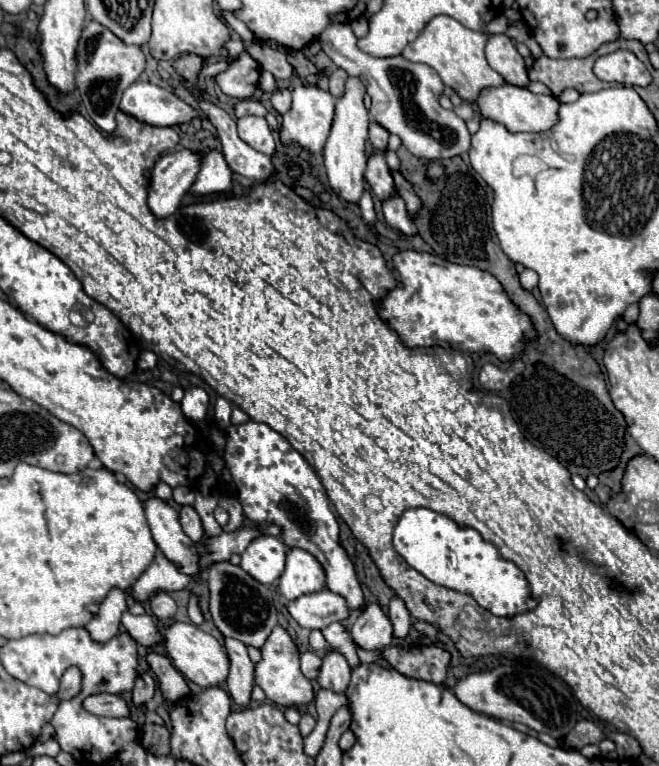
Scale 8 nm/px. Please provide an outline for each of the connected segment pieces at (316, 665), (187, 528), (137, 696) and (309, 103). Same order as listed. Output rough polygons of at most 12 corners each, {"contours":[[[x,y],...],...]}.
{"contours":[[[314,651],[300,655],[300,667],[308,679],[316,679],[320,659]],[[182,507],[180,523],[184,533],[200,543],[202,521],[194,507]],[[142,673],[136,679],[132,699],[142,705],[154,697],[154,677]],[[294,87],[282,143],[320,153],[332,125],[332,93]]]}

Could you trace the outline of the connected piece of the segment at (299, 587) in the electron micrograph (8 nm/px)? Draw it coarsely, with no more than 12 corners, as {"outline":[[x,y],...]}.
{"outline":[[304,549],[286,555],[278,589],[296,599],[324,587],[324,569]]}

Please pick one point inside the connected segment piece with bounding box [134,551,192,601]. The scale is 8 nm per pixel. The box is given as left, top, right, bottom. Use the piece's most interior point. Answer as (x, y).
(161, 575)

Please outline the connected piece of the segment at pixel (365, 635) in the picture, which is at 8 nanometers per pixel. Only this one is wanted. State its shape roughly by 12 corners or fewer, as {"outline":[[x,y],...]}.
{"outline":[[378,601],[350,629],[362,649],[392,645],[392,623]]}

